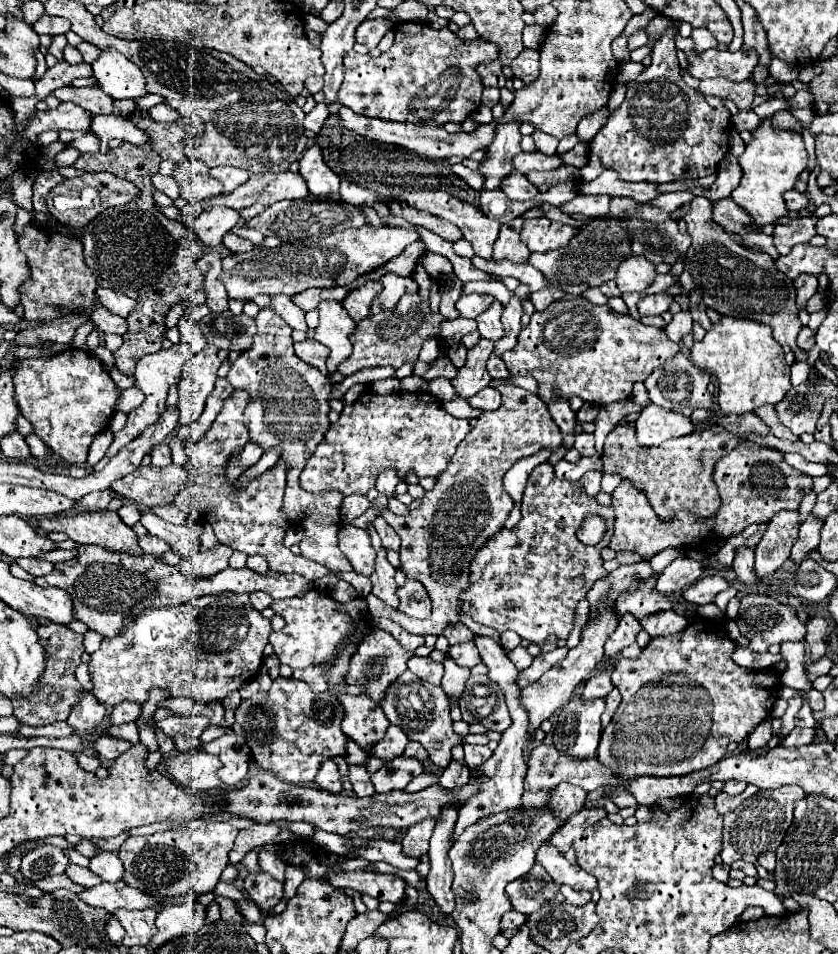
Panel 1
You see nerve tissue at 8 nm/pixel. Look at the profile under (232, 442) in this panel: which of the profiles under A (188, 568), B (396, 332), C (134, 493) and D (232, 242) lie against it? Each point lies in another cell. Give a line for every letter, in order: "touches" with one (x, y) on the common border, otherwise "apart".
A: touches (227, 545)
B: apart
C: touches (183, 484)
D: apart

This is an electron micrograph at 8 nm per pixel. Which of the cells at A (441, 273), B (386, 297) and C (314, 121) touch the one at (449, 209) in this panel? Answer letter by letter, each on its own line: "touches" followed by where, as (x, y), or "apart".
A: apart
B: apart
C: apart

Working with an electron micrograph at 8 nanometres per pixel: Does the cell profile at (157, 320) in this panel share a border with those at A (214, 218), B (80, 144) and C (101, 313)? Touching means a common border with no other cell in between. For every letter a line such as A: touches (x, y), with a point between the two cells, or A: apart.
A: touches (199, 241)
B: touches (90, 152)
C: touches (127, 327)

